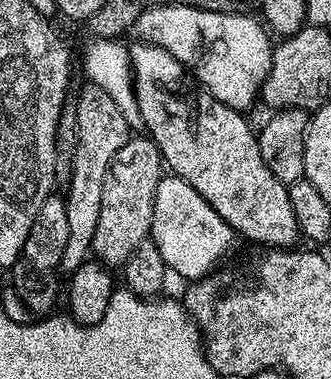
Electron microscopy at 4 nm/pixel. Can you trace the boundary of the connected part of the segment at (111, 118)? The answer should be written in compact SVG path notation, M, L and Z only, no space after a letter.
M86 84L83 87L83 90L76 95L78 143L74 153L70 185L64 190L66 207L68 208L68 244L64 247L61 269L66 272L80 268L80 264L84 264L91 257L94 237L96 236L96 220L100 220L100 196L104 196L104 176L108 172L116 152L120 152L120 148L124 148L126 139L132 134L132 128L126 123L124 116L120 116L120 108L116 108L112 96L108 96L108 92L104 92L104 88L93 84Z

